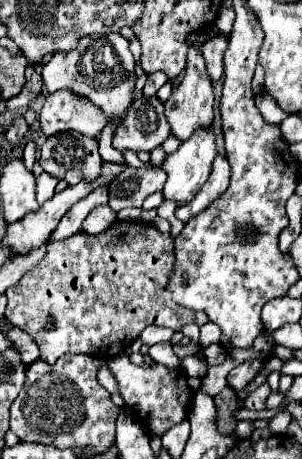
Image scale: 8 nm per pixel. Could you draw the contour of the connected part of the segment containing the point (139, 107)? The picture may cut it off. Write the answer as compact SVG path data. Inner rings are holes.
M142 93L136 95L136 103L132 103L132 111L128 111L128 119L116 131L112 145L118 151L152 151L160 147L168 139L168 121L164 115L164 105L160 99L146 99Z

